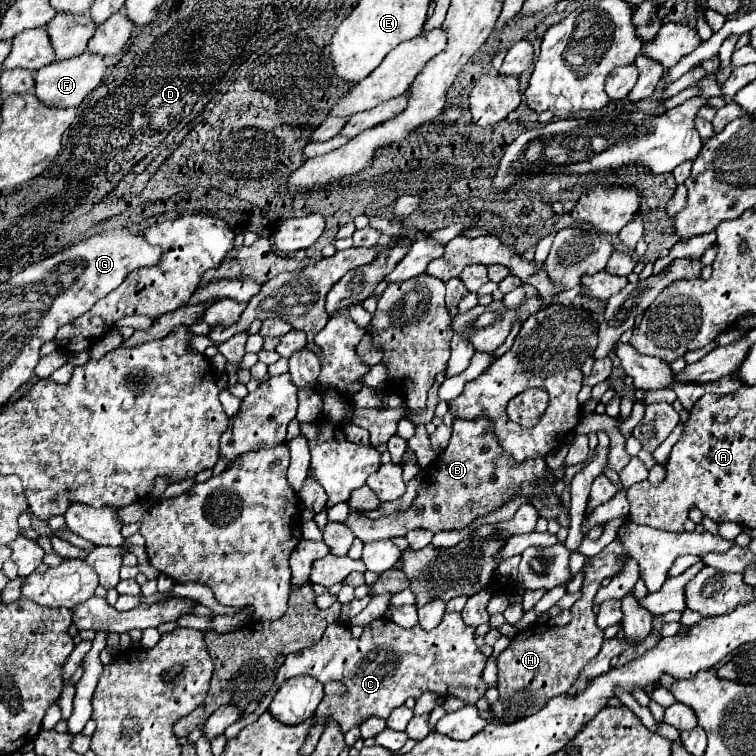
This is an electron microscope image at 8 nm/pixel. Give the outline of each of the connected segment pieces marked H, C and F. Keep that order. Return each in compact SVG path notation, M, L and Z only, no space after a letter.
M609 543L599 555L591 557L585 567L581 599L573 605L573 619L563 627L551 625L531 625L519 631L511 645L497 659L497 675L499 675L499 703L491 707L497 721L515 721L527 715L537 713L551 697L567 691L579 677L581 669L597 657L603 643L603 631L595 625L593 599L601 587L605 577L613 577L623 569L621 557L629 557L619 543Z
M447 613L433 631L423 631L419 625L403 629L389 617L379 617L365 625L359 639L353 639L349 629L341 623L329 625L317 645L287 655L277 673L279 683L289 677L311 675L321 683L341 679L347 685L345 697L327 695L319 703L317 723L311 727L301 753L309 755L315 749L327 717L341 723L343 731L349 731L371 715L387 719L389 713L401 707L409 697L421 697L427 691L453 695L463 699L465 705L475 705L487 693L487 685L481 679L487 657L481 655L473 635L475 627L467 627L459 613Z
M85 51L83 55L77 55L75 59L67 59L63 63L51 63L51 65L37 71L35 97L39 101L43 101L47 107L57 107L57 109L77 107L101 83L105 69L107 67L105 67L103 57L91 55L89 51Z

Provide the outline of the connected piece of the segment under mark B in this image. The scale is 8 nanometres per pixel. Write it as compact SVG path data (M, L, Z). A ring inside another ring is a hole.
M455 419L453 435L447 449L435 459L427 485L419 491L419 497L415 499L413 507L407 513L399 513L383 519L369 519L363 513L359 515L359 511L351 511L345 525L363 543L399 537L417 527L437 533L447 529L461 529L469 525L475 517L481 517L501 507L515 495L533 495L533 505L537 507L539 515L547 519L559 519L561 525L569 527L569 515L565 513L561 499L553 493L551 485L537 483L545 475L547 469L545 459L539 457L527 463L513 463L507 453L505 455L501 453L503 451L497 447L495 433L491 431L487 419L477 419L477 421Z

